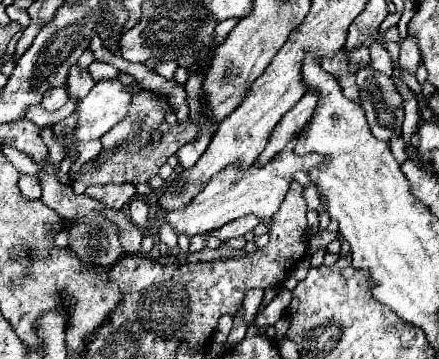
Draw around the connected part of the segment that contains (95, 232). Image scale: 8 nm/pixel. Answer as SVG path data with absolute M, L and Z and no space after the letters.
M97 211L73 223L69 247L75 249L79 259L93 265L113 265L123 253L117 227Z

